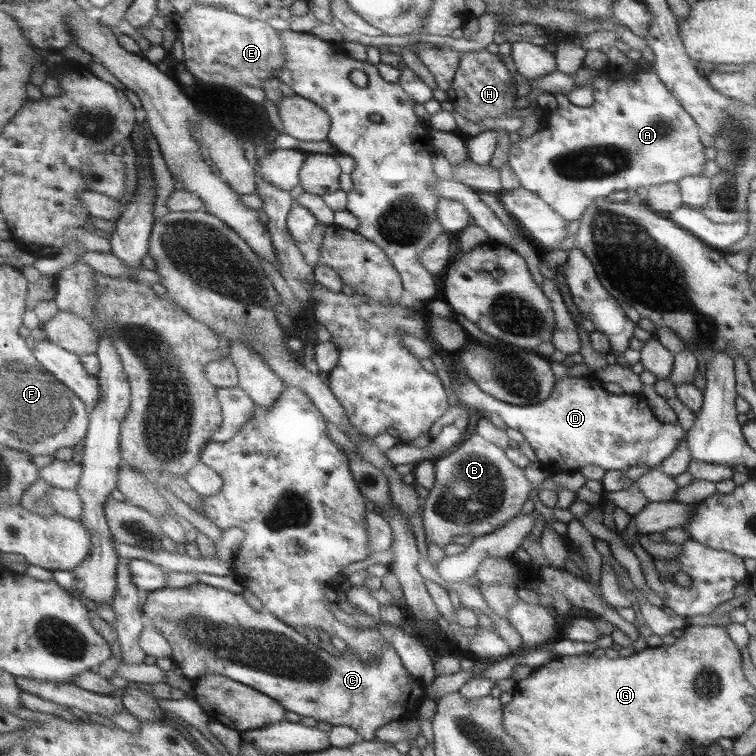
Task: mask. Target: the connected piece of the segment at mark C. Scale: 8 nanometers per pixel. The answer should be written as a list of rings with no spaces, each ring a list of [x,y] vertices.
[[[197,581],[197,583],[190,587],[167,588],[165,586],[162,589],[153,592],[145,592],[145,594],[146,602],[145,606],[143,606],[143,612],[146,614],[146,621],[149,624],[153,624],[153,627],[157,627],[159,632],[163,633],[163,636],[169,640],[172,649],[174,650],[172,660],[175,664],[180,666],[183,676],[187,677],[189,680],[196,681],[200,676],[205,676],[209,673],[223,674],[232,680],[237,680],[237,682],[241,682],[246,686],[251,686],[256,690],[268,694],[271,698],[276,698],[288,711],[296,712],[303,717],[309,716],[315,718],[315,720],[327,722],[332,726],[345,725],[354,727],[364,740],[375,740],[375,738],[377,738],[377,730],[379,730],[381,726],[385,726],[393,721],[412,718],[412,716],[417,713],[419,702],[427,697],[427,683],[421,679],[417,679],[415,675],[412,675],[407,668],[405,668],[401,655],[399,655],[395,646],[391,643],[385,643],[385,647],[383,647],[383,651],[381,651],[381,659],[379,659],[377,663],[367,663],[367,661],[363,661],[363,659],[359,657],[359,653],[357,653],[355,649],[351,648],[347,648],[347,650],[341,652],[339,656],[329,654],[327,650],[323,650],[323,648],[318,645],[312,644],[311,640],[309,640],[303,632],[289,626],[285,621],[277,617],[276,614],[265,609],[255,610],[255,608],[251,608],[251,606],[247,604],[247,600],[245,600],[241,594],[225,590],[225,588],[215,588],[215,586],[209,586],[209,584],[203,584]]]

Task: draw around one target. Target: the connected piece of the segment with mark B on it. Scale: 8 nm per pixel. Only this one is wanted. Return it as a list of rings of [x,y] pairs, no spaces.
[[[474,433],[449,455],[436,458],[436,486],[429,492],[422,509],[426,539],[443,549],[453,543],[455,536],[470,535],[474,540],[483,534],[493,533],[519,514],[529,492],[531,484],[523,476],[523,469],[512,463],[500,447]]]

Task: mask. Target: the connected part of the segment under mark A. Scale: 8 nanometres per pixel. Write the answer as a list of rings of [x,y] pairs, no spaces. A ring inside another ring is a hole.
[[[582,64],[572,75],[577,86],[585,86],[585,82],[591,80],[593,102],[590,106],[575,106],[567,101],[565,94],[553,93],[557,107],[545,109],[538,130],[531,136],[519,137],[508,150],[507,163],[521,182],[521,187],[533,191],[536,198],[543,200],[565,222],[577,220],[598,197],[604,198],[616,190],[637,190],[702,174],[706,161],[704,147],[699,141],[701,131],[696,122],[652,70],[623,76],[617,72],[611,76],[599,72],[595,76],[595,72]]]

